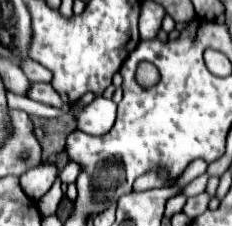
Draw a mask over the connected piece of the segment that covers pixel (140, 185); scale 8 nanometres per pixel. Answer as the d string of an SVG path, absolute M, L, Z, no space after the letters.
M150 171L150 175L140 175L138 179L134 181L133 190L136 192L146 191L146 189L152 189L152 187L166 187L174 183L176 179L170 179L170 183L162 183L162 179L158 179L158 175L154 175L154 171Z

